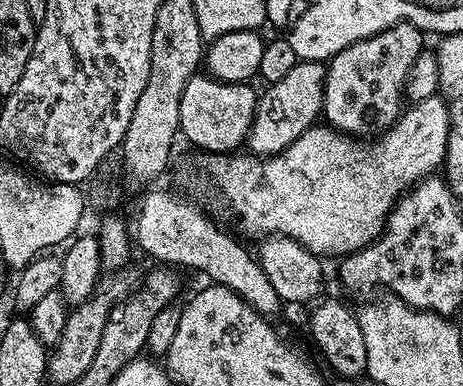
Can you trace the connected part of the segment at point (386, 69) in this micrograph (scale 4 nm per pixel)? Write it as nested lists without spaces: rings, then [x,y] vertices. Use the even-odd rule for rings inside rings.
[[[406,22],[351,44],[330,58],[325,71],[323,118],[342,134],[380,136],[402,117],[405,81],[422,57],[423,31]]]

